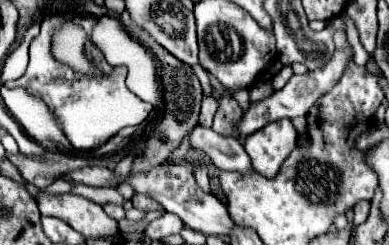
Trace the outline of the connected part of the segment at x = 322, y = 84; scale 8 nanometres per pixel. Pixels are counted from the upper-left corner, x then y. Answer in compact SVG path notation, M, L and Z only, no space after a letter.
M351 47L347 51L335 51L333 59L323 69L315 69L315 71L309 71L305 75L293 75L289 79L289 83L281 91L275 91L271 97L263 99L263 101L259 101L255 105L251 105L249 111L243 115L243 119L237 125L237 129L241 133L241 139L245 139L247 135L259 131L261 127L265 127L267 123L273 123L277 119L283 119L283 117L289 117L289 119L293 119L293 117L305 117L307 111L309 111L309 107L321 95L325 95L335 85L335 81L341 77L341 71L345 69L345 59L349 59L349 55L351 55Z

